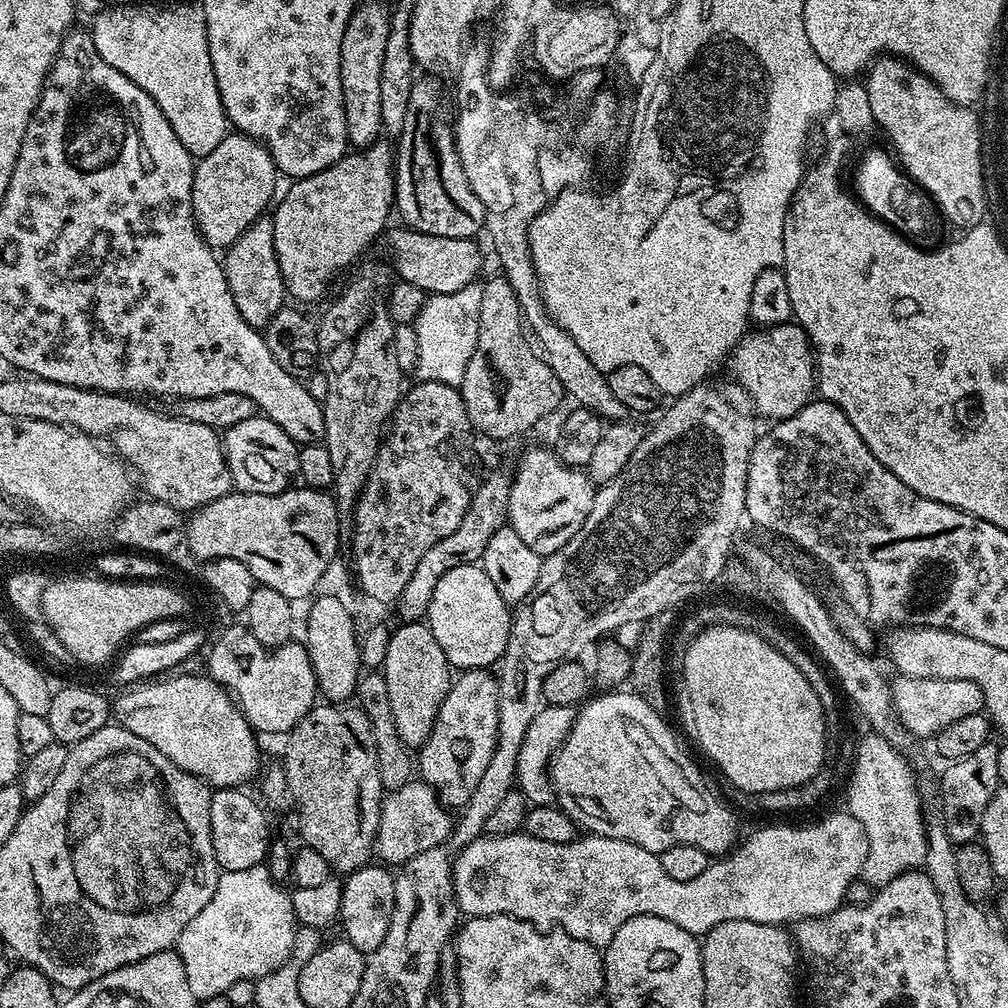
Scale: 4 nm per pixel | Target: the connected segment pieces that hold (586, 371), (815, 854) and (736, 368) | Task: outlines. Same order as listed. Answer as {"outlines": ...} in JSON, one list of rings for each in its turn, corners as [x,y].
{"outlines":[[[[524,262],[524,272],[520,272],[520,264],[518,264],[518,274],[514,276],[511,285],[518,296],[525,325],[533,336],[535,350],[539,357],[546,362],[546,366],[549,366],[550,370],[554,372],[554,376],[558,378],[559,384],[563,386],[565,393],[570,398],[572,396],[579,407],[591,410],[596,416],[605,421],[625,421],[630,413],[622,402],[618,402],[614,398],[614,394],[610,391],[607,375],[598,370],[594,362],[591,362],[590,358],[579,349],[577,340],[557,326],[555,320],[549,315],[544,300],[540,296],[540,283],[537,282],[536,271],[533,269],[532,264]]],[[[847,810],[832,812],[829,816],[822,817],[817,824],[808,824],[805,828],[799,828],[796,824],[776,824],[773,828],[760,828],[744,845],[742,844],[727,853],[723,858],[709,863],[708,868],[702,870],[702,874],[698,874],[698,878],[690,878],[690,882],[677,882],[675,878],[670,878],[666,874],[666,870],[662,870],[662,862],[657,853],[638,846],[632,840],[619,840],[618,838],[584,834],[568,844],[555,844],[554,842],[542,842],[542,838],[534,838],[523,830],[514,834],[506,834],[505,836],[489,836],[485,834],[477,836],[466,847],[459,849],[455,853],[452,862],[452,885],[456,891],[456,904],[465,917],[513,916],[519,920],[528,920],[531,924],[535,924],[537,928],[566,931],[574,938],[590,942],[595,948],[603,950],[607,948],[608,943],[614,938],[614,934],[618,934],[618,926],[622,926],[627,920],[635,916],[666,918],[670,922],[674,922],[674,926],[682,926],[682,930],[693,934],[707,934],[714,926],[718,926],[722,922],[730,922],[731,920],[749,920],[750,922],[784,926],[789,923],[787,920],[799,922],[809,920],[815,916],[825,916],[845,903],[846,897],[844,895],[847,894],[848,887],[852,883],[857,883],[868,853],[866,830],[862,830],[862,822],[858,822],[858,818],[851,816]]],[[[795,322],[769,324],[745,331],[732,347],[726,364],[732,367],[738,383],[752,399],[757,413],[769,416],[769,421],[785,420],[802,410],[813,399],[816,382],[816,361],[812,344],[803,328]]]]}

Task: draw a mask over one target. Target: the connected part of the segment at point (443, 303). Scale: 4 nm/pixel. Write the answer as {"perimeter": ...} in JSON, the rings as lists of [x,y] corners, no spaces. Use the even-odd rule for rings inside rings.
{"perimeter":[[[473,282],[462,290],[429,295],[414,321],[416,372],[420,380],[459,386],[478,342],[478,314],[482,310],[483,283]]]}

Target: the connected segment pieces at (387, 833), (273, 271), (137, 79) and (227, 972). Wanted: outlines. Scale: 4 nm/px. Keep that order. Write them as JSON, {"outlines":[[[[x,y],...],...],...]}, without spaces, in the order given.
{"outlines":[[[[413,778],[406,786],[391,789],[381,799],[375,855],[381,856],[379,859],[385,865],[402,865],[414,858],[414,854],[422,854],[422,850],[445,843],[453,827],[453,813],[442,803],[436,791],[423,780]]],[[[261,218],[252,223],[227,249],[222,264],[224,276],[228,279],[228,289],[238,306],[238,314],[251,328],[263,330],[271,322],[279,308],[285,307],[286,289],[282,270],[274,250],[274,230],[267,219]]],[[[203,3],[196,4],[116,4],[113,8],[104,8],[96,16],[90,27],[90,35],[94,42],[94,50],[118,74],[126,74],[130,82],[134,82],[162,110],[166,122],[178,134],[178,142],[186,146],[186,150],[199,158],[210,154],[218,142],[228,135],[230,125],[228,116],[222,106],[222,98],[218,94],[218,82],[214,78],[214,66],[210,62],[208,49],[208,31],[204,17]]],[[[255,864],[250,870],[221,871],[214,898],[210,898],[210,902],[206,902],[206,906],[202,906],[194,918],[190,918],[174,948],[180,953],[186,970],[186,982],[190,982],[190,990],[196,995],[197,1001],[209,1000],[225,995],[234,982],[256,980],[287,963],[295,946],[297,927],[291,895],[287,891],[284,893],[272,881],[272,872],[268,866]]]]}

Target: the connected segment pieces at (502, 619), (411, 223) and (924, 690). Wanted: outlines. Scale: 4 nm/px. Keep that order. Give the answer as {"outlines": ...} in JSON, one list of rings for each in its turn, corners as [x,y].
{"outlines":[[[[480,564],[454,566],[438,578],[430,606],[426,613],[428,629],[438,638],[442,654],[446,654],[449,665],[456,670],[470,668],[491,669],[506,650],[507,639],[512,635],[514,621],[510,606],[498,594],[494,582],[484,573]]],[[[417,79],[410,90],[405,125],[394,150],[394,204],[398,212],[400,208],[401,214],[404,215],[403,223],[407,227],[416,228],[426,234],[467,240],[475,237],[475,232],[480,232],[485,227],[483,204],[470,188],[456,152],[453,125],[440,109],[440,84],[436,80]]],[[[897,675],[895,679],[890,684],[890,707],[905,732],[913,737],[935,737],[936,733],[950,726],[950,722],[958,722],[958,718],[966,718],[966,714],[984,712],[982,690],[978,690],[978,686],[969,680],[901,675]]]]}

